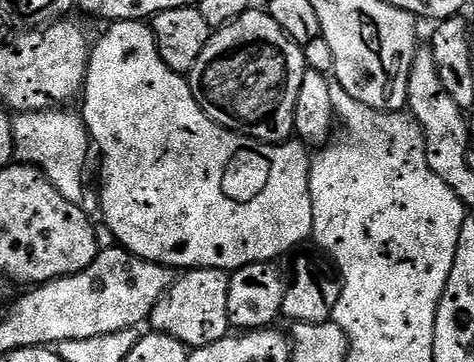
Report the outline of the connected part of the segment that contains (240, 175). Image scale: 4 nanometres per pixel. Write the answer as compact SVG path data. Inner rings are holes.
M114 21L96 45L91 46L88 54L88 70L84 76L82 98L84 109L82 116L84 125L88 129L91 144L100 152L100 209L104 212L104 221L112 232L112 237L119 248L126 250L133 257L141 257L153 261L155 265L165 266L173 271L187 271L189 269L223 269L235 271L247 265L262 265L275 262L275 257L283 253L291 254L295 245L306 242L312 236L312 200L308 190L308 171L310 157L303 153L305 150L299 144L281 143L270 145L267 143L246 143L239 133L231 133L220 125L215 125L198 107L192 89L181 74L172 71L162 61L155 43L155 35L151 28L143 21Z

